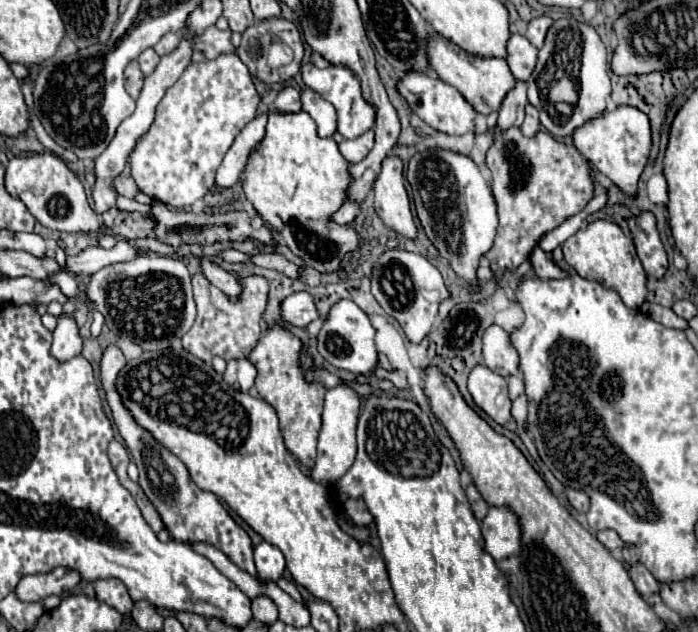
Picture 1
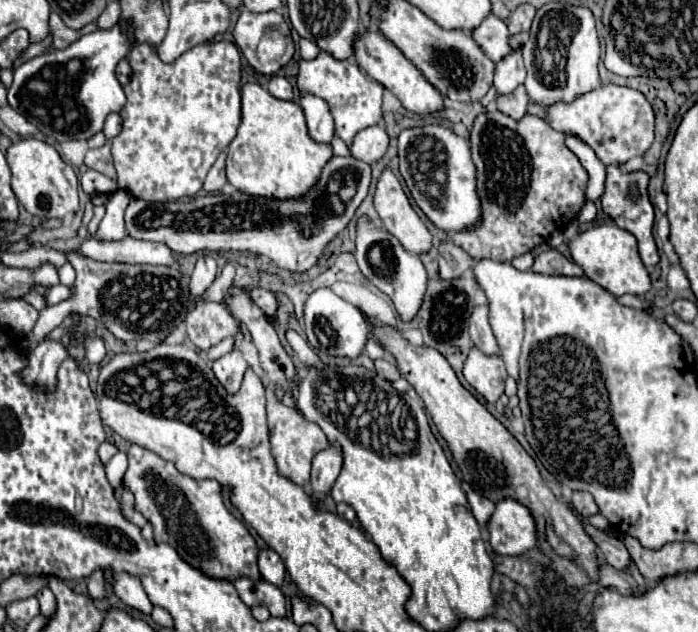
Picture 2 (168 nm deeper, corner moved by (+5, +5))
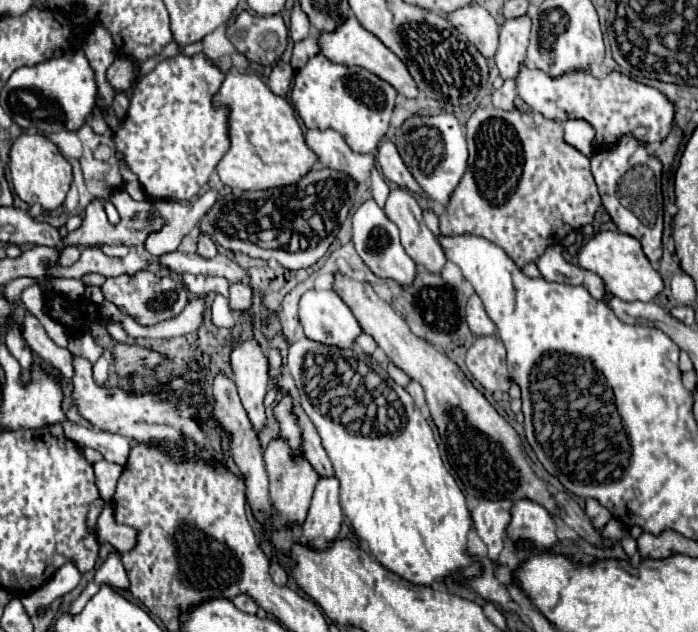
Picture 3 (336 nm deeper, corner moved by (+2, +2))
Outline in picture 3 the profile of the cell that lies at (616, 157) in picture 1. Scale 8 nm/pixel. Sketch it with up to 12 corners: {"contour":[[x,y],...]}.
{"contour":[[521,64],[519,98],[551,120],[583,118],[597,144],[651,144],[675,104],[621,72],[553,78]]}

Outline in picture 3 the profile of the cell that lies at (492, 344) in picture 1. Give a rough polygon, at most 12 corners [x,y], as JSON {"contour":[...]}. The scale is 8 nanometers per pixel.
{"contour":[[477,294],[469,298],[465,312],[475,336],[489,336],[495,324],[487,316]]}

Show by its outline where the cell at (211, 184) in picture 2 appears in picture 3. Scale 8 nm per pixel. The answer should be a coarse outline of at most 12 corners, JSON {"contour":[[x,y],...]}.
{"contour":[[211,188],[189,206],[151,200],[165,220],[143,244],[155,258],[175,252],[215,204]]}

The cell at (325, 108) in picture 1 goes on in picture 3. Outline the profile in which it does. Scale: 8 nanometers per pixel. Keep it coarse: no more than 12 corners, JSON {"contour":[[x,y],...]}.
{"contour":[[307,130],[305,142],[325,168],[367,182],[371,154],[355,154],[333,130]]}

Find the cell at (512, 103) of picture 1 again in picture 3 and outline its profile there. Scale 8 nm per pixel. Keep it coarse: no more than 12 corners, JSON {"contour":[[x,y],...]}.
{"contour":[[507,18],[495,62],[515,78],[527,54],[531,18]]}

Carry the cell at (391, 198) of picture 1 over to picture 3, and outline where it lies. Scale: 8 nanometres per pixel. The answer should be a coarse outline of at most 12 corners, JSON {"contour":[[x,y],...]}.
{"contour":[[393,188],[385,214],[405,252],[431,274],[447,262],[411,192]]}

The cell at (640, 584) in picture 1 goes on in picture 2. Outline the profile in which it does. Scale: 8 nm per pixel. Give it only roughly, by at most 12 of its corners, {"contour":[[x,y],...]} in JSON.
{"contour":[[584,523],[600,555],[618,571],[628,571],[630,555],[620,539]]}

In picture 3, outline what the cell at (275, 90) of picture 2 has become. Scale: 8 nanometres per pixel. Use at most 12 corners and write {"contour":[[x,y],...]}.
{"contour":[[277,60],[269,74],[269,88],[277,96],[287,96],[293,68]]}

